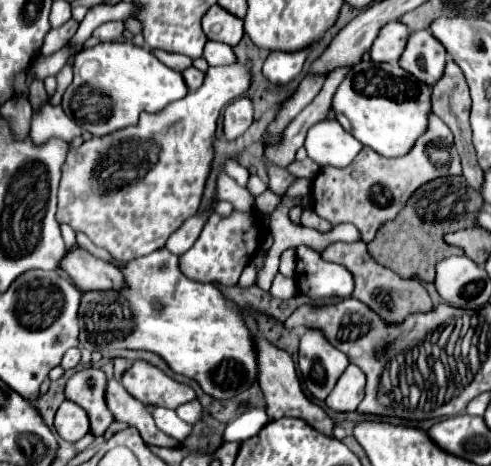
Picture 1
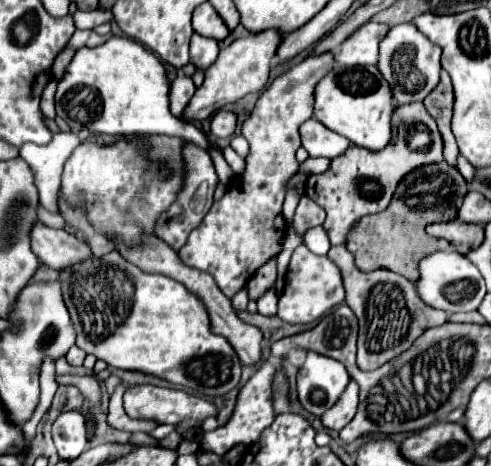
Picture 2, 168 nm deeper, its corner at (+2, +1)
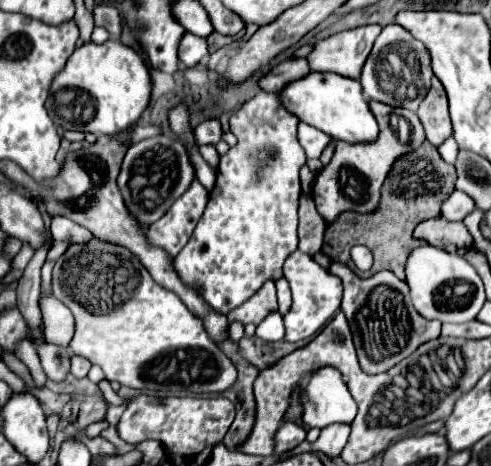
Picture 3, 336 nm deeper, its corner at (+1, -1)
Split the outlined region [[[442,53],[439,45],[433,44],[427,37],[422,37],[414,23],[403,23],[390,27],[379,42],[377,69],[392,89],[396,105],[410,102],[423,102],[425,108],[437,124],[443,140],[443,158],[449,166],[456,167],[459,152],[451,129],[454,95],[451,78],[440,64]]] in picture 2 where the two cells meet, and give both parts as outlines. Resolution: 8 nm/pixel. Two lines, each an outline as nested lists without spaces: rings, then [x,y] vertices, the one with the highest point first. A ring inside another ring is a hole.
[[[403,23],[390,27],[379,42],[379,56],[377,69],[392,89],[392,96],[396,105],[410,102],[422,102],[427,94],[439,83],[440,56],[442,53],[439,45],[433,44],[427,37],[422,37],[414,23]]]
[[[445,69],[440,72],[437,86],[422,100],[423,105],[437,124],[443,140],[443,158],[449,166],[456,167],[459,152],[457,142],[451,129],[454,95],[451,78]]]

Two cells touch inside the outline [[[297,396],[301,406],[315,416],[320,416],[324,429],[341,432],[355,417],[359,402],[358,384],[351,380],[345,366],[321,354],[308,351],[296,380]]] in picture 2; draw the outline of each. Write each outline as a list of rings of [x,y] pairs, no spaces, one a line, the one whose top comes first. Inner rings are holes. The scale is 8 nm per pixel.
[[[308,351],[305,363],[297,374],[299,402],[307,412],[321,417],[343,395],[350,380],[341,362]]]
[[[354,380],[349,381],[343,395],[329,410],[321,415],[324,429],[341,432],[355,417],[359,402],[358,384]]]

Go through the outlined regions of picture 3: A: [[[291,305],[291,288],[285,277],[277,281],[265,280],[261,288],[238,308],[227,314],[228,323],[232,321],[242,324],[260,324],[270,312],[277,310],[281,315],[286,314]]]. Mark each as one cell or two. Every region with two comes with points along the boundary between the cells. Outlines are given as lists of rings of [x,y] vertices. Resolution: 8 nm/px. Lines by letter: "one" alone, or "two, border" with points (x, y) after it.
A: two, border (275, 281), (276, 295), (277, 309)

